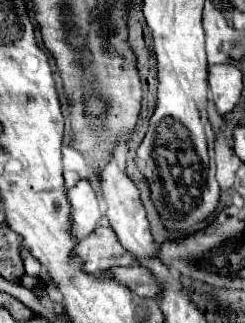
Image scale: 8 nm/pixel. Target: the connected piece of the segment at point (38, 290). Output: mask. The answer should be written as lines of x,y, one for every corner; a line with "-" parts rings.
39,273
39,275
37,275
37,285
39,285
39,287
33,287
31,291
33,291
35,297
39,299
39,297
47,295
47,289
53,285
53,281
51,281
47,275
41,275
41,273

